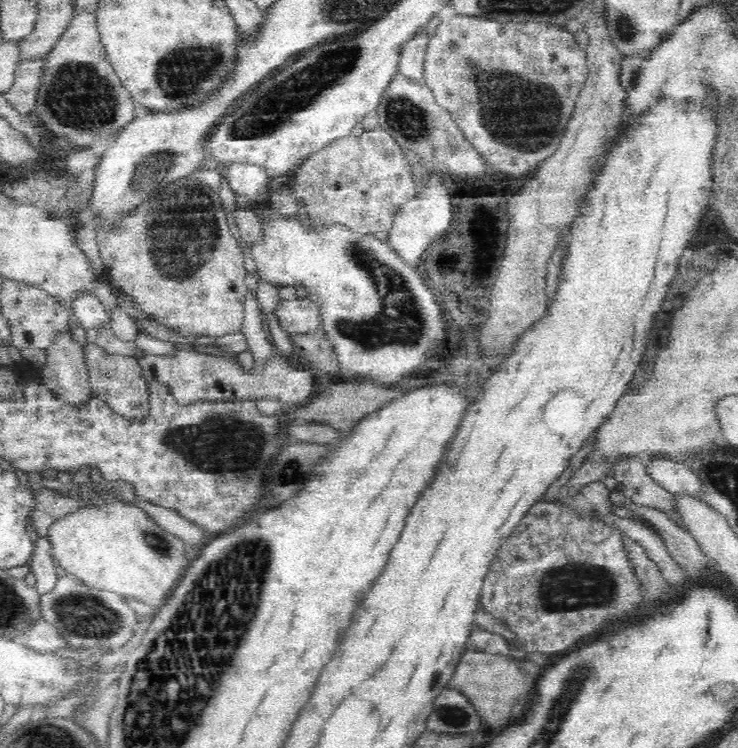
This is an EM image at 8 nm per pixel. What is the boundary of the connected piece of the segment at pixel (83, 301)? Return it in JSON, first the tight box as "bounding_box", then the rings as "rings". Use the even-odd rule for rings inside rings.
{"bounding_box":[70,289,110,329],"rings":[[[85,289],[81,291],[72,302],[70,314],[78,319],[78,326],[84,329],[102,329],[109,327],[110,315],[95,292]]]}

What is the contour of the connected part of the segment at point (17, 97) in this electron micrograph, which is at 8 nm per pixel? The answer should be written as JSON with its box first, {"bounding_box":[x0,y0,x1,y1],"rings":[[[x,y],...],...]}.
{"bounding_box":[2,58,43,116],"rings":[[[43,58],[20,63],[14,72],[12,86],[2,93],[6,101],[22,116],[31,116],[38,94],[38,80],[42,78]]]}

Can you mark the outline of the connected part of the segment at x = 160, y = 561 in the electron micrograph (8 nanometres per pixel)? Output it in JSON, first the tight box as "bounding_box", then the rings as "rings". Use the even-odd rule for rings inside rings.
{"bounding_box":[47,496,190,607],"rings":[[[116,496],[92,498],[86,508],[58,516],[58,520],[48,526],[47,535],[52,557],[67,574],[73,575],[90,588],[131,597],[153,607],[163,604],[190,562],[186,557],[186,546],[180,538],[162,528],[135,502],[127,502]]]}

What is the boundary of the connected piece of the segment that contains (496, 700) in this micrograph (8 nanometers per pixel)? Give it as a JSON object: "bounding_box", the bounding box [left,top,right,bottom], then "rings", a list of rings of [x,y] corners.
{"bounding_box":[446,649,535,731],"rings":[[[466,649],[462,652],[458,664],[446,687],[458,691],[470,701],[474,707],[485,731],[508,724],[509,719],[518,707],[524,705],[524,700],[530,698],[530,691],[535,682],[522,671],[519,663],[510,655],[490,654],[484,651]]]}

